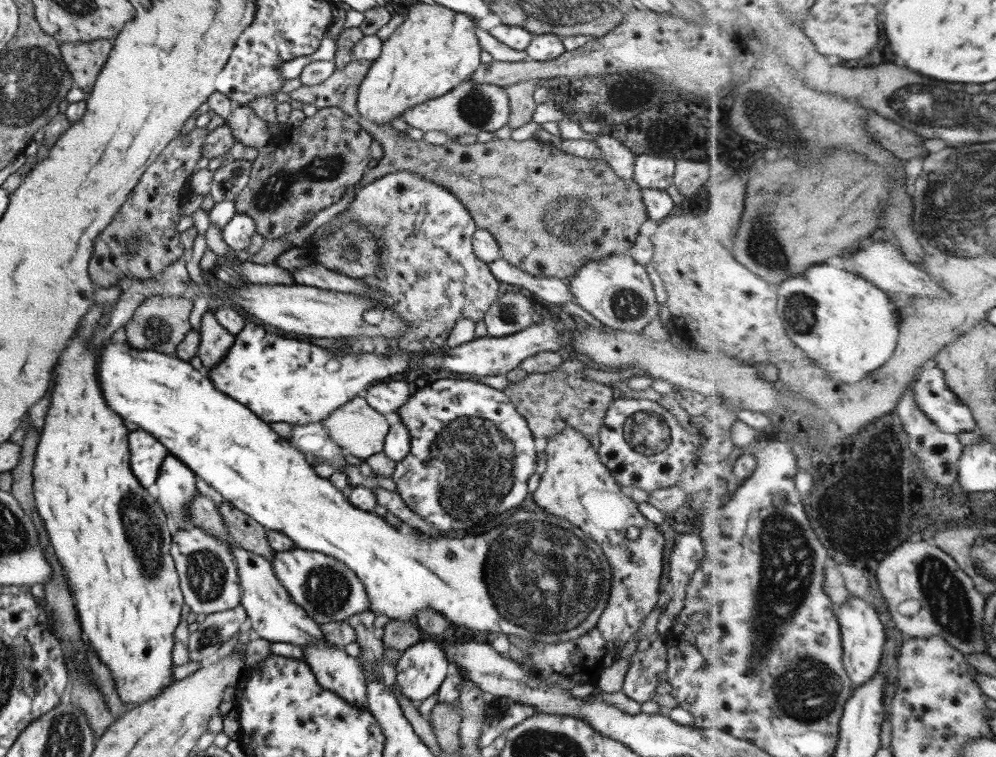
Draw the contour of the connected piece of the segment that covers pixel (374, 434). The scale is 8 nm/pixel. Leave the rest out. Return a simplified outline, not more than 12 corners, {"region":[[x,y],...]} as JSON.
{"region":[[362,395],[322,424],[339,447],[365,460],[384,450],[384,414]]}

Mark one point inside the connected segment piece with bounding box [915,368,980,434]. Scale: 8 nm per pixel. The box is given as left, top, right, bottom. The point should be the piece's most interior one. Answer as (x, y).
(936, 398)

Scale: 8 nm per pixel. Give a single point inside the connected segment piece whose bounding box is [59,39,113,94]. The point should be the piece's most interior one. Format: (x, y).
(85, 60)

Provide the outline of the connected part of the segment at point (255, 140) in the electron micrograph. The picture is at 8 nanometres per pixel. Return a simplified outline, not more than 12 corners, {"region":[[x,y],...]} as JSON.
{"region":[[235,105],[227,125],[237,141],[258,150],[272,138],[250,107]]}

